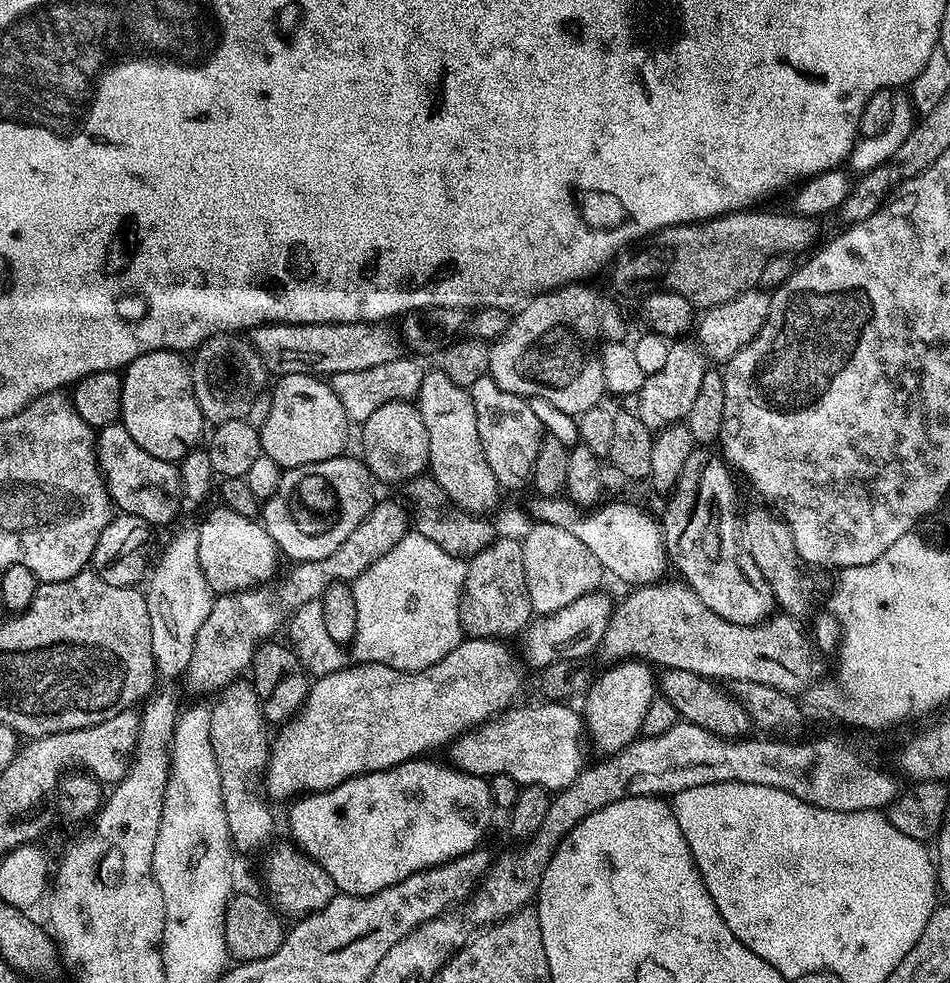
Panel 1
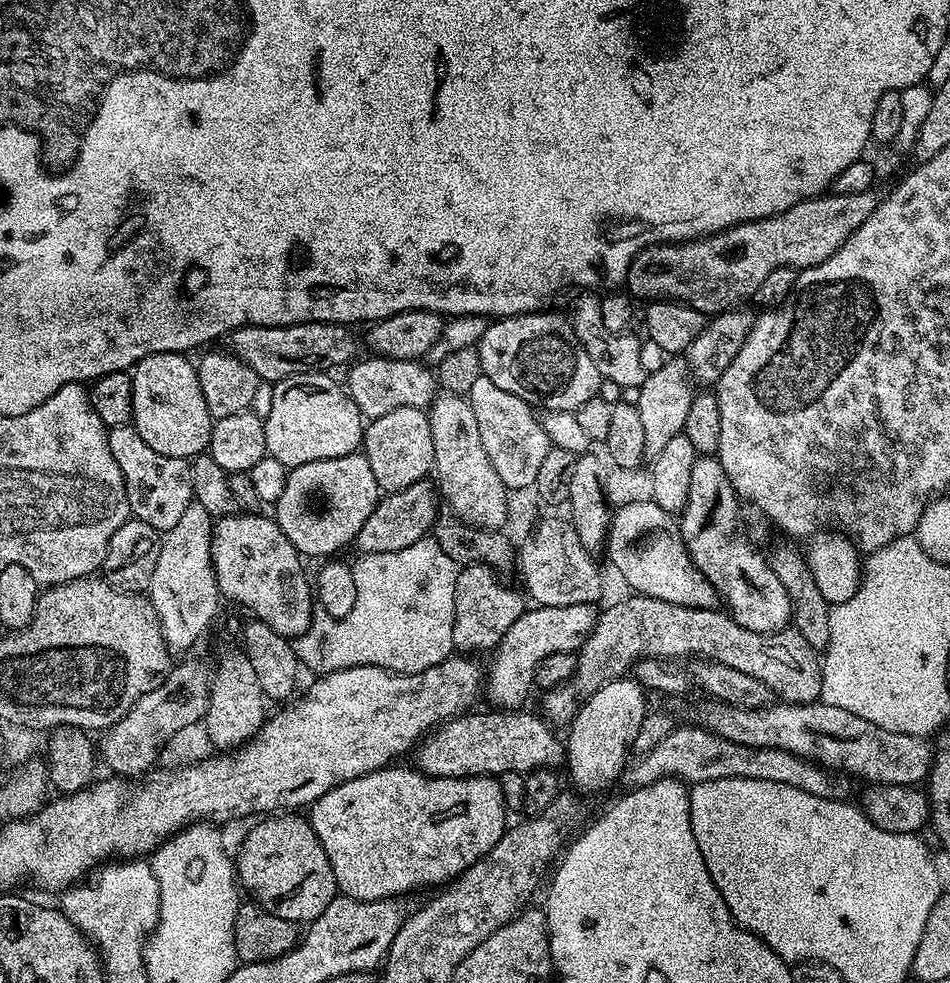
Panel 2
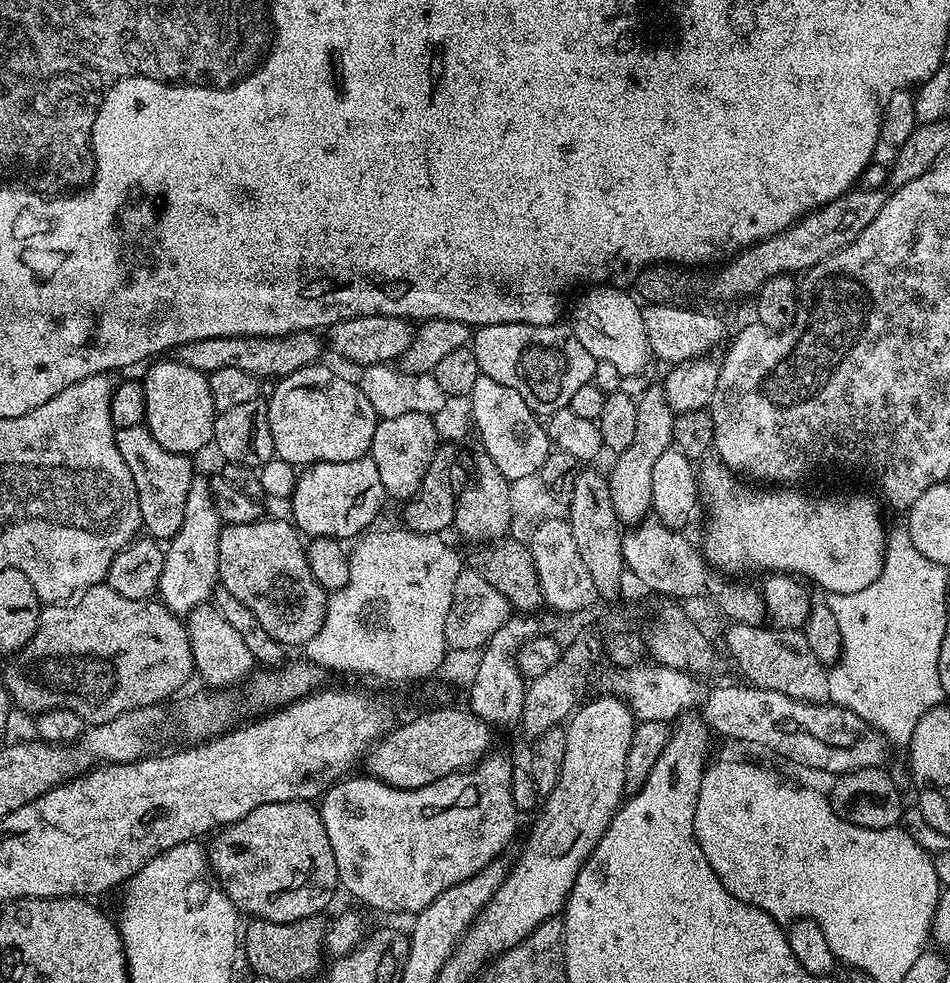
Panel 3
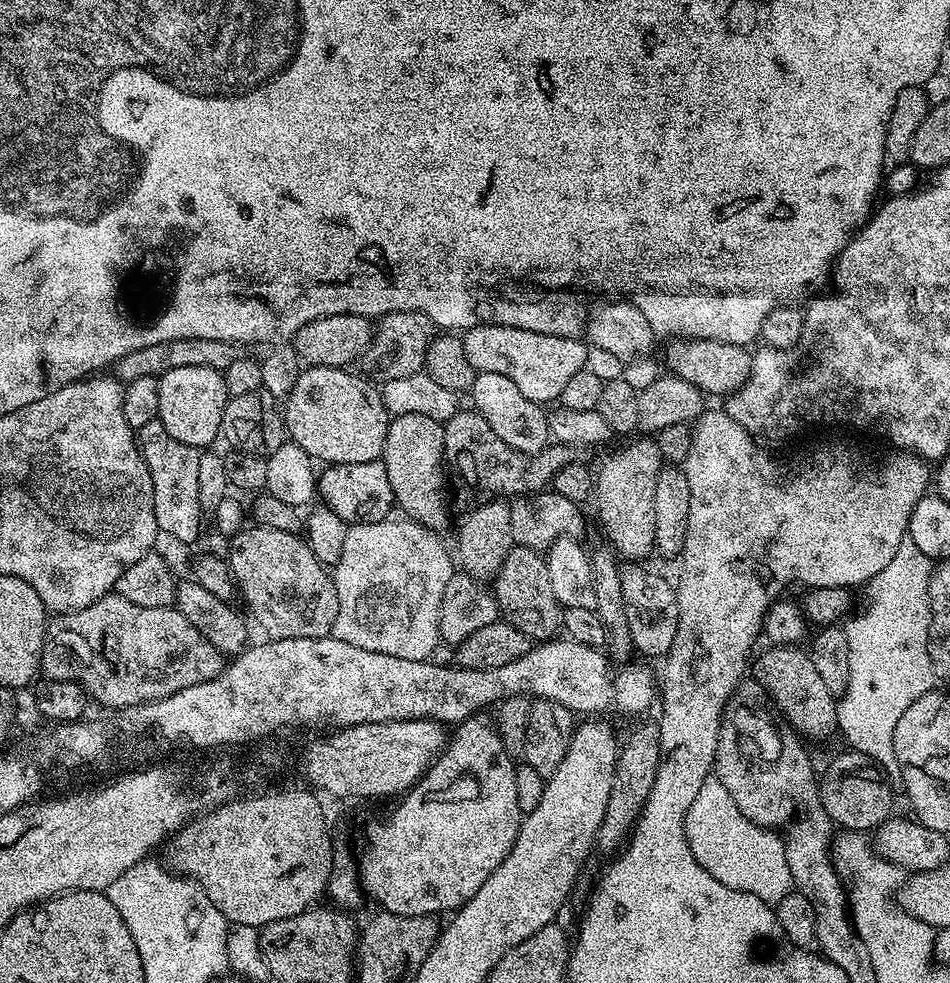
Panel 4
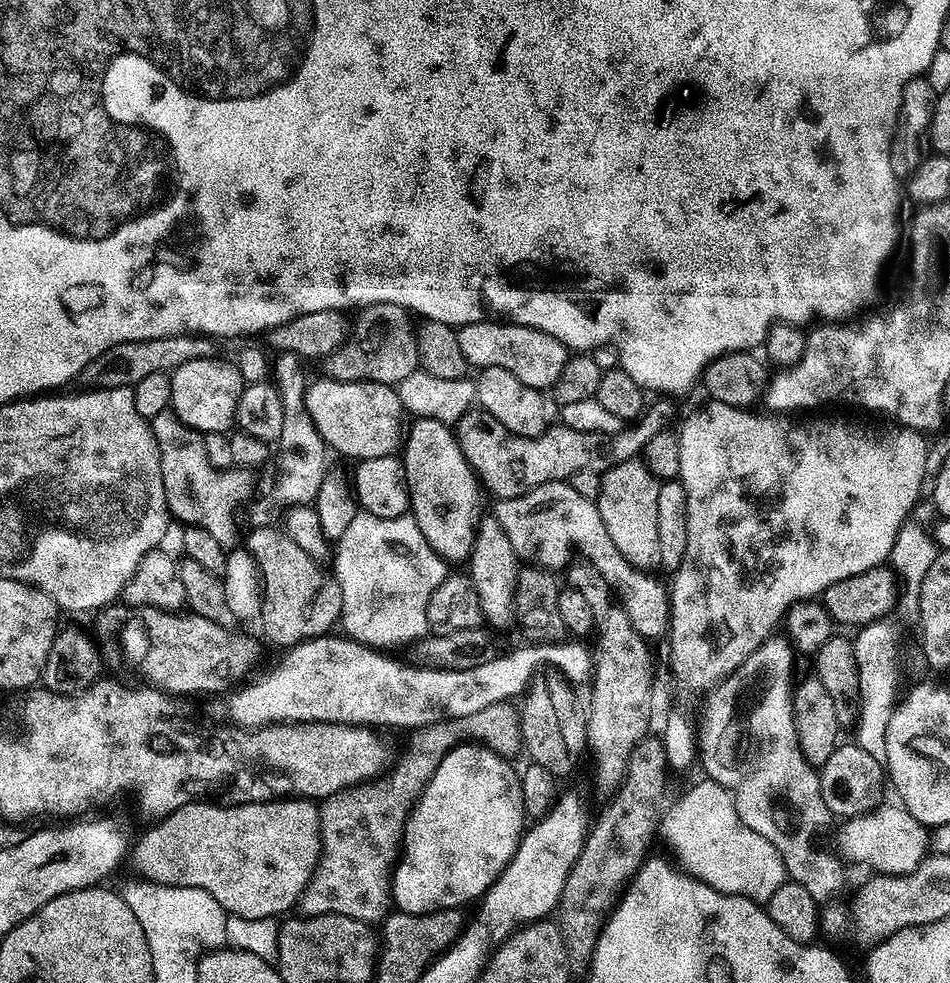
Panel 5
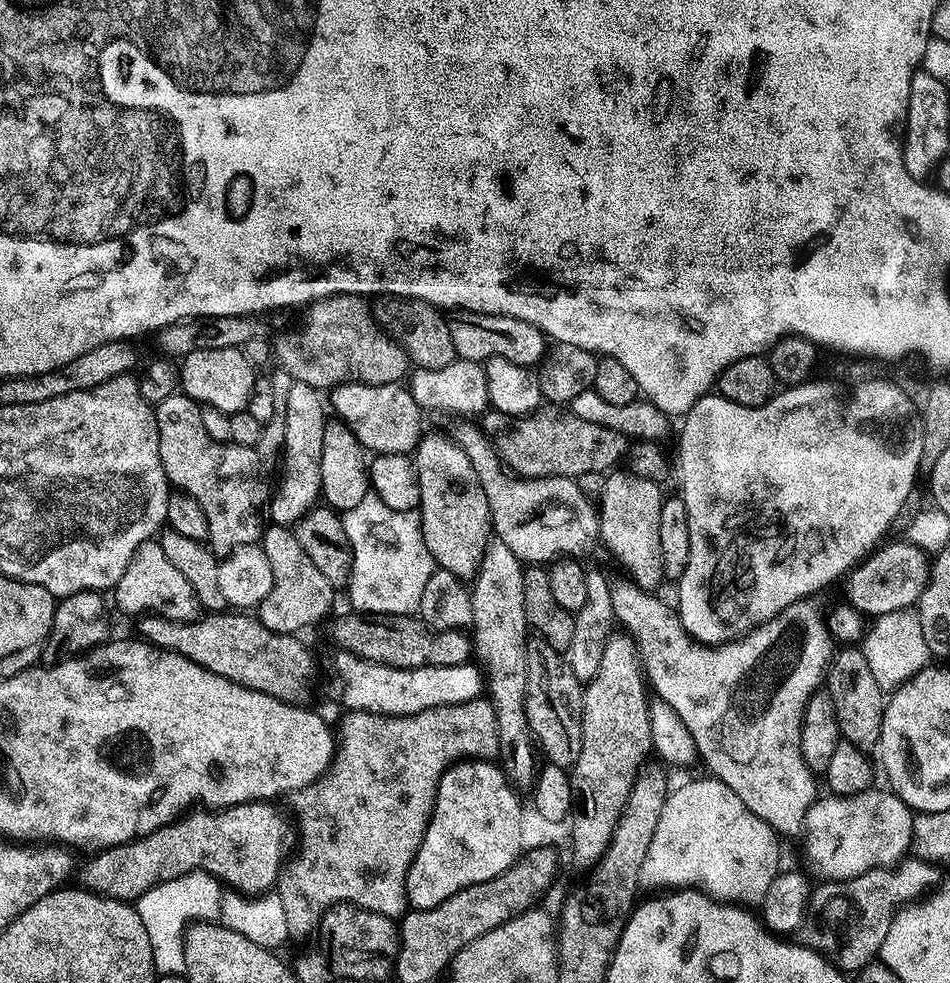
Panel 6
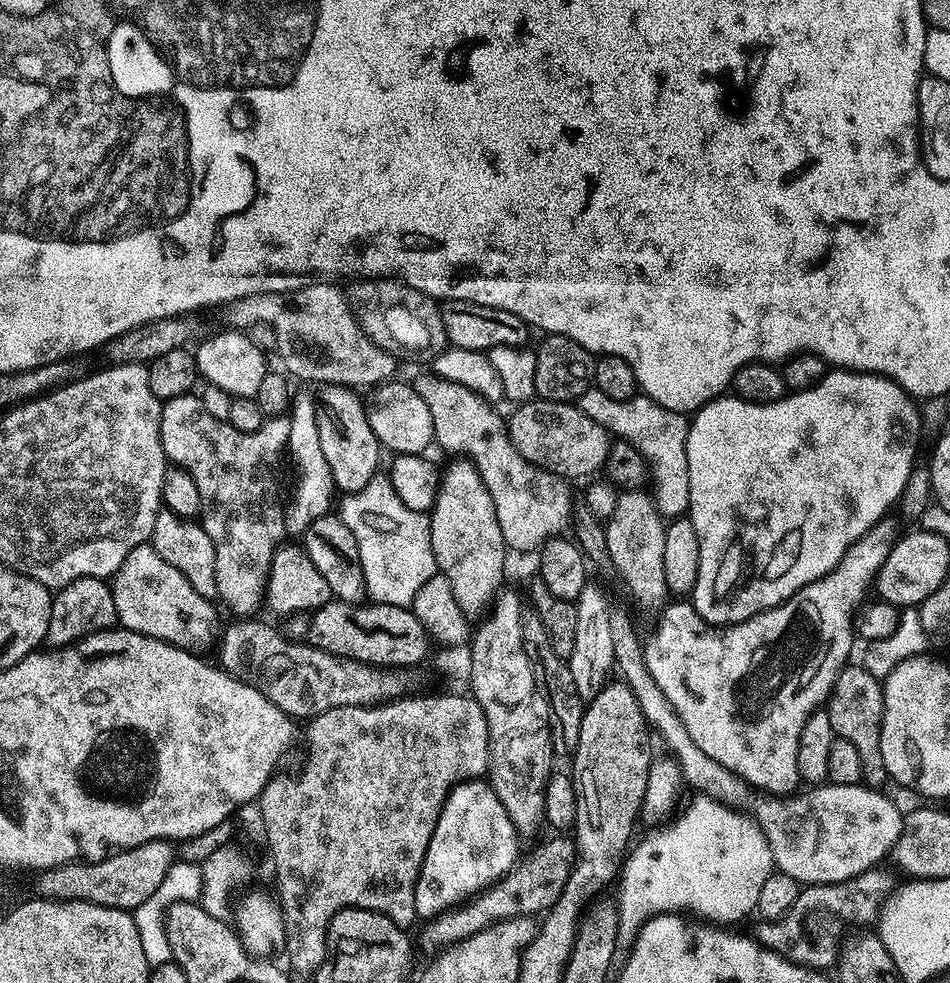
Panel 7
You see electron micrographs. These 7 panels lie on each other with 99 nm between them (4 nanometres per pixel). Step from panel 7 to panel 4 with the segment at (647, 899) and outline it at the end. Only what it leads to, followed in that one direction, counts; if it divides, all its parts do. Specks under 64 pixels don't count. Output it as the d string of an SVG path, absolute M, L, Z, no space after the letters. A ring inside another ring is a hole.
M710 778L702 782L702 790L698 790L694 802L690 802L690 810L684 815L684 833L698 866L718 878L722 886L754 894L771 905L793 891L790 866L786 866L784 837L746 818L720 780Z

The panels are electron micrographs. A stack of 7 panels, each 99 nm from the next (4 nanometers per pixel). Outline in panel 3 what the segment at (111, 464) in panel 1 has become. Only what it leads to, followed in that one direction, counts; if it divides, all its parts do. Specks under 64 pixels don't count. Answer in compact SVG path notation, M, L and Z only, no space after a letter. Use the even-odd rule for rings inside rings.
M144 424L116 429L116 445L134 478L140 503L140 523L153 540L167 542L182 526L183 507L194 479L192 464L183 452L171 452L158 444Z

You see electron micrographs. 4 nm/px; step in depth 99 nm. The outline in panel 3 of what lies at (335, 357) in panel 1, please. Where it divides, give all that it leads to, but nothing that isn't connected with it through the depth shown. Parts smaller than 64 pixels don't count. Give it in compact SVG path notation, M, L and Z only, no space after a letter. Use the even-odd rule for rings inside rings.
M310 331L291 332L289 336L202 338L198 342L179 344L174 350L174 359L182 366L190 366L190 370L198 370L205 374L214 370L226 370L226 366L230 366L234 370L246 370L246 374L254 374L258 378L279 378L288 376L294 370L302 370L321 359L322 340L316 336L319 335L315 331Z

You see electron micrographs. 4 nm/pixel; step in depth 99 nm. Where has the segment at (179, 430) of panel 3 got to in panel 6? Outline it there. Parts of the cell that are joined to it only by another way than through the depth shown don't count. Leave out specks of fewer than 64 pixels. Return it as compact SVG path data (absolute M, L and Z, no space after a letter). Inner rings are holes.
M239 347L226 349L194 350L182 357L178 368L179 387L183 395L190 397L201 406L209 405L231 414L243 412L248 407L248 399L256 389L257 369L253 368Z

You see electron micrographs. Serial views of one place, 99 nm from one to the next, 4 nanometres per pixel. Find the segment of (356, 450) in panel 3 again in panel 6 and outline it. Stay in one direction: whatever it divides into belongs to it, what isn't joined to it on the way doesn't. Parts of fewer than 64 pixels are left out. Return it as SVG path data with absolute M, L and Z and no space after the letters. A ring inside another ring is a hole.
M337 383L335 387L331 389L330 395L332 395L332 406L330 402L330 408L332 408L337 417L343 420L345 424L348 425L348 428L351 429L352 433L358 438L360 445L364 447L369 453L379 454L385 456L386 454L394 454L395 456L402 456L408 453L411 453L415 449L416 445L420 443L422 439L422 433L425 431L424 420L422 417L422 409L418 406L418 402L414 402L411 391L403 383L399 384L383 384L382 386L370 386L369 384L341 384Z

